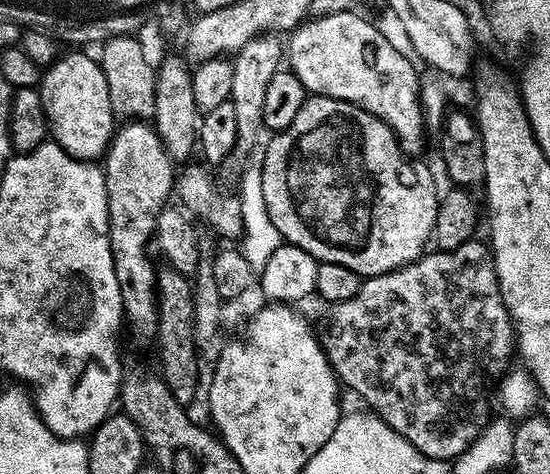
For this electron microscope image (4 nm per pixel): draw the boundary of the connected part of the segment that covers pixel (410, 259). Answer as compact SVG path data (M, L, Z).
M311 95L304 101L301 111L297 111L293 123L289 123L289 127L278 130L272 137L275 138L268 143L267 150L263 153L263 170L258 170L257 175L261 179L261 195L265 195L265 207L269 211L269 219L273 219L273 227L277 227L286 244L295 245L311 253L318 262L341 263L349 267L349 271L357 271L360 279L376 277L400 269L403 265L413 263L424 256L428 248L427 241L429 245L433 237L440 194L435 193L435 177L431 174L430 167L425 162L419 161L423 159L412 159L404 153L399 140L395 138L395 133L385 122L374 117L369 111L365 111L360 105L338 101L332 97Z

